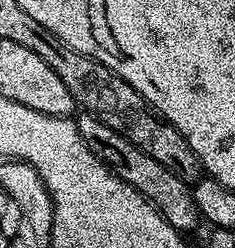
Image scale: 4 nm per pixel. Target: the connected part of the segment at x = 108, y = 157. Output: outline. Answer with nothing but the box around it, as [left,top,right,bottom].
[75,112,199,232]

